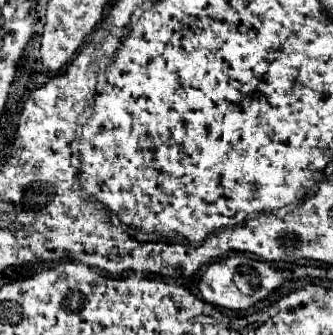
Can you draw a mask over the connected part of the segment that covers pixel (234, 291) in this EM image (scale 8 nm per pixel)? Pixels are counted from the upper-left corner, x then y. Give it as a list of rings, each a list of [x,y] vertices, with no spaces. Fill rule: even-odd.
[[[234,254],[228,256],[220,262],[214,262],[208,266],[208,270],[202,274],[198,288],[200,294],[206,302],[218,306],[218,308],[226,308],[226,310],[246,310],[250,306],[254,306],[258,300],[264,300],[272,290],[276,290],[278,286],[282,286],[282,282],[292,278],[292,272],[288,270],[276,270],[272,266],[268,266],[264,260],[252,260],[246,254]],[[248,278],[248,284],[246,284]]]

